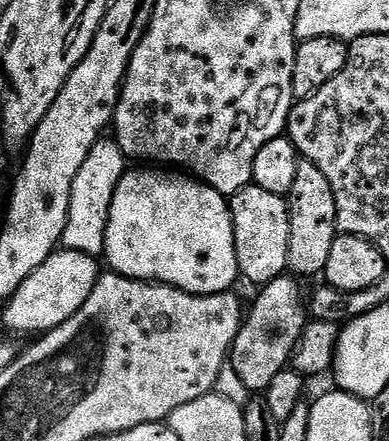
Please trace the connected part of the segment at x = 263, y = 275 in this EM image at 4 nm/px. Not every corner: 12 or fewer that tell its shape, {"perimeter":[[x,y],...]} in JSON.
{"perimeter":[[253,184],[229,195],[238,273],[287,273],[290,208]]}

